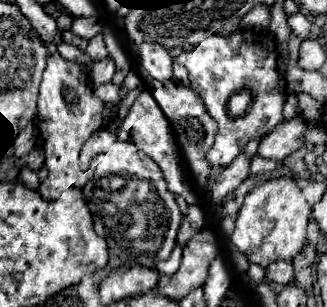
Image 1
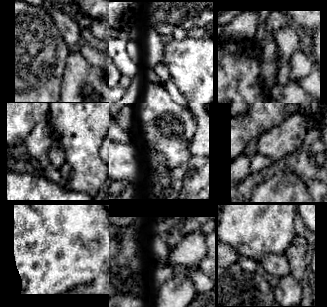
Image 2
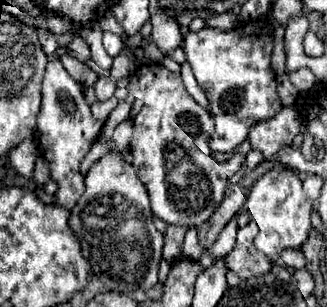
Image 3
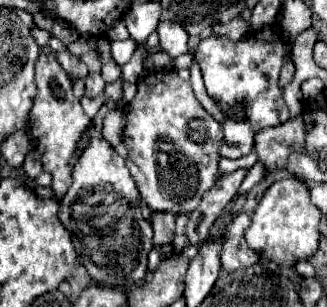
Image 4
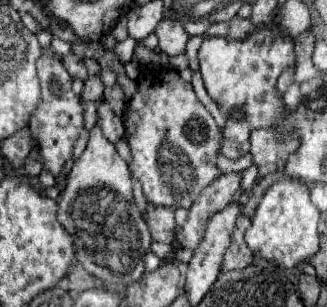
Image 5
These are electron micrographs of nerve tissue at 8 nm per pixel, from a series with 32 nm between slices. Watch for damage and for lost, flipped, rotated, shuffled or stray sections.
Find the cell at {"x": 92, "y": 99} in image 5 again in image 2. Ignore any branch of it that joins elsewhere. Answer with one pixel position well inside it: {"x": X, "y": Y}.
{"x": 109, "y": 77}

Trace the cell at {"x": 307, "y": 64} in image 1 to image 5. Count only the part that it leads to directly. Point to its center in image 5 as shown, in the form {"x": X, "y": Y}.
{"x": 324, "y": 59}

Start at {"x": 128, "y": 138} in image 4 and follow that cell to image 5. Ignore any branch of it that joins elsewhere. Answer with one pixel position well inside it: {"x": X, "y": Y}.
{"x": 174, "y": 141}

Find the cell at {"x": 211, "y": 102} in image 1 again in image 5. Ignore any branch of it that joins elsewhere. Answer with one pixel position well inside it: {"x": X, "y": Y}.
{"x": 240, "y": 76}

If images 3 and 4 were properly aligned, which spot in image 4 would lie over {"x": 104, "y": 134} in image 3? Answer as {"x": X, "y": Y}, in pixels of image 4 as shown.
{"x": 95, "y": 126}

